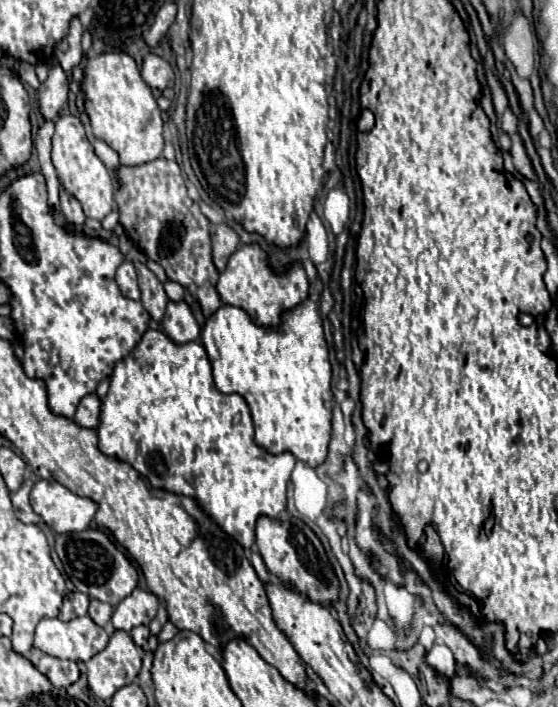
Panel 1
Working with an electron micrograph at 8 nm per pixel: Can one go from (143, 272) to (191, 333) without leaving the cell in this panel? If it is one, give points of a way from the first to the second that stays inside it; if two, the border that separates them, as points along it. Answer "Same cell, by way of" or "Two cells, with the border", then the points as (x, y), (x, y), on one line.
Two cells, with the border (160, 321), (162, 320), (162, 317), (165, 315), (167, 304), (170, 301)

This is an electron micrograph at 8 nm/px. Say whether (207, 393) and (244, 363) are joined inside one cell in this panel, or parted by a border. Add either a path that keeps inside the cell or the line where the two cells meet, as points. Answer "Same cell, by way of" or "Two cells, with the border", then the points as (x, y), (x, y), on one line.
Two cells, with the border (200, 341), (209, 355), (209, 360), (211, 360), (215, 386), (223, 394), (240, 394), (245, 399), (253, 419), (255, 444), (264, 450)

